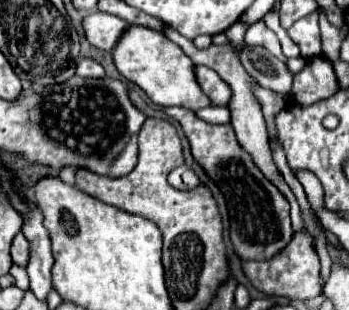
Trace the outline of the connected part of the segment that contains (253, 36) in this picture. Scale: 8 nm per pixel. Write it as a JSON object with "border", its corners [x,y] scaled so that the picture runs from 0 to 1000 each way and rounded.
{"border":[[[731,71],[725,84],[713,84],[708,110],[702,110],[702,142],[731,142],[731,148],[754,148],[765,155],[771,168],[782,168],[794,187],[799,187],[817,206],[822,203],[822,187],[811,181],[799,129],[794,116],[777,103],[754,71]]]}

